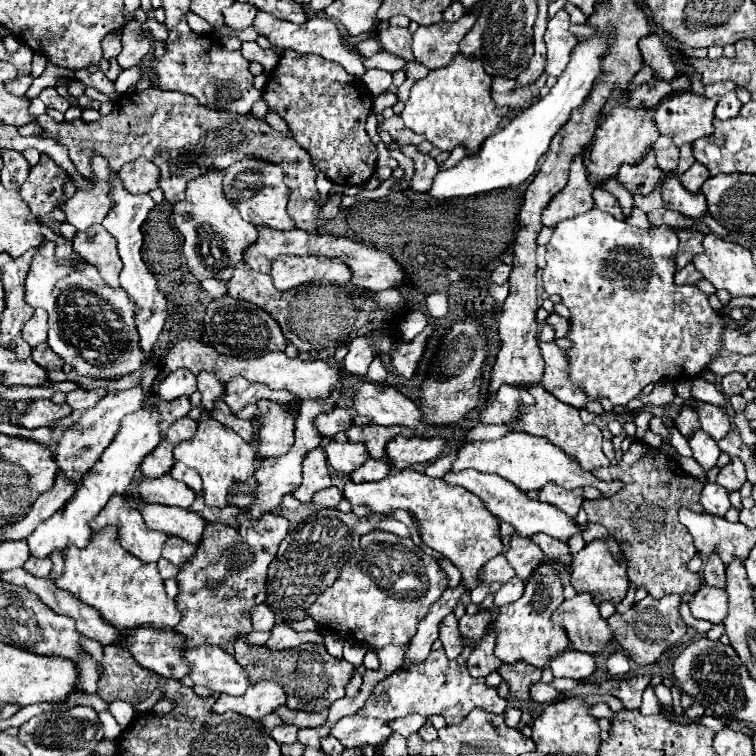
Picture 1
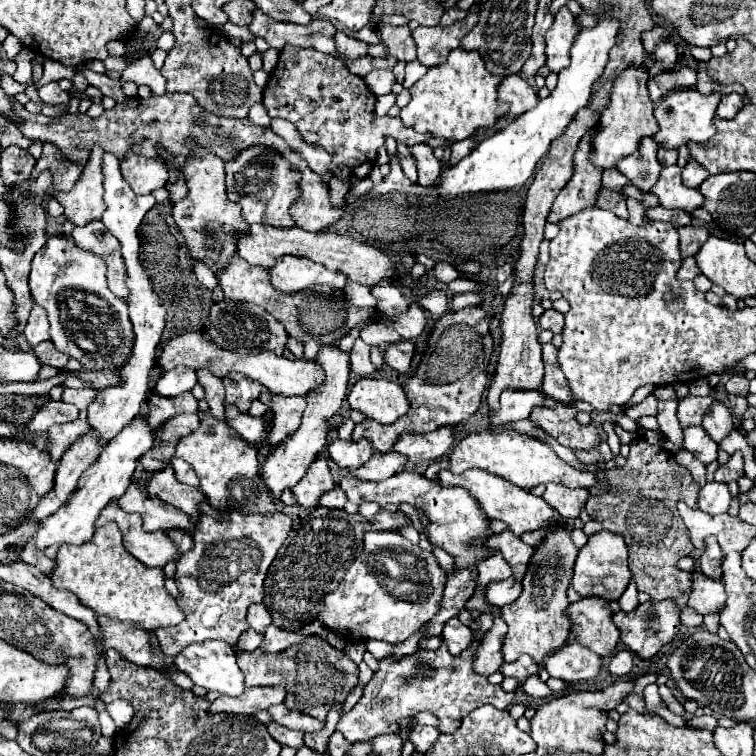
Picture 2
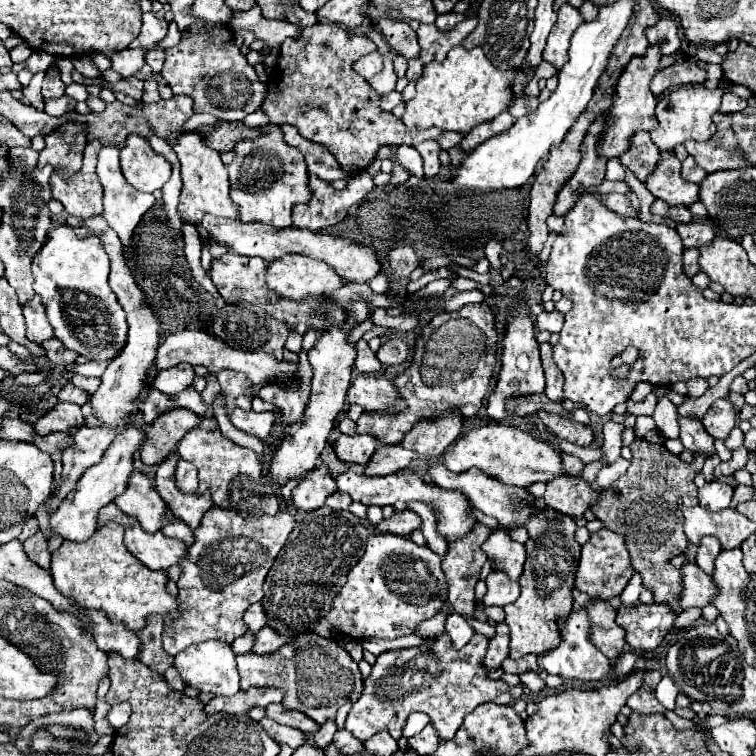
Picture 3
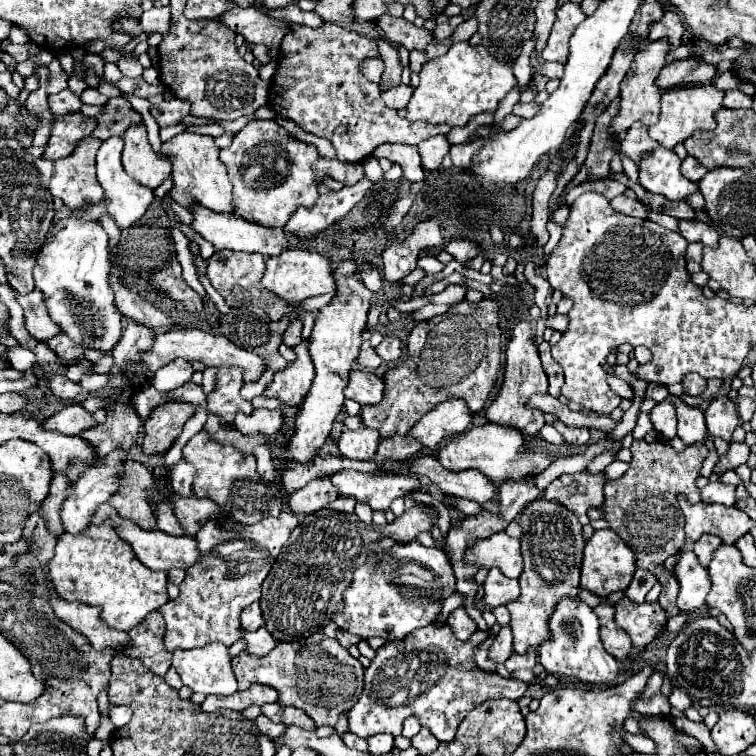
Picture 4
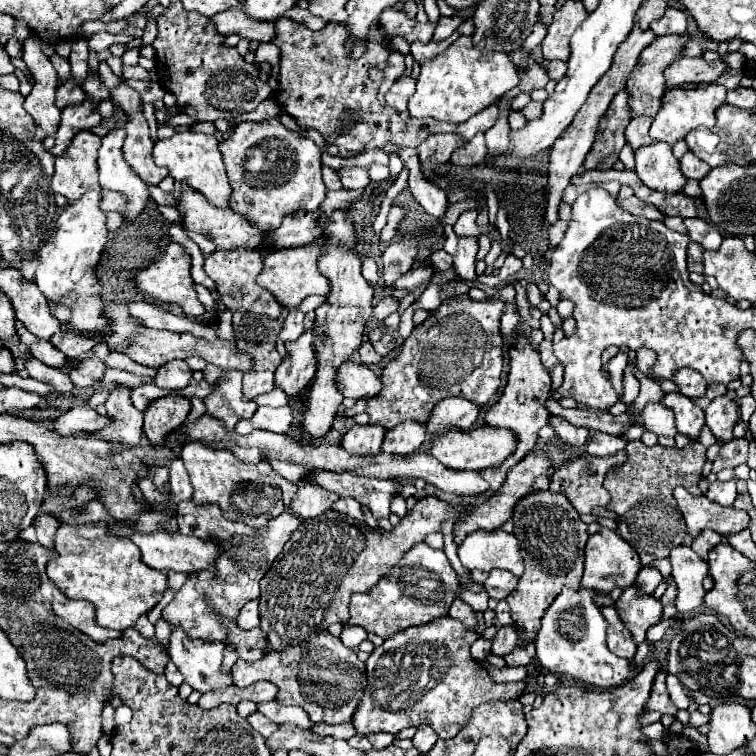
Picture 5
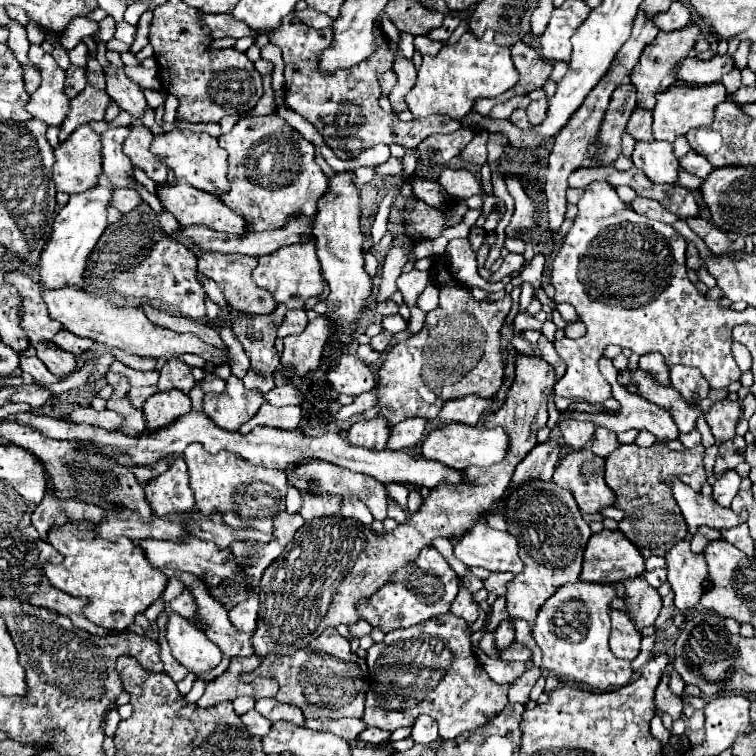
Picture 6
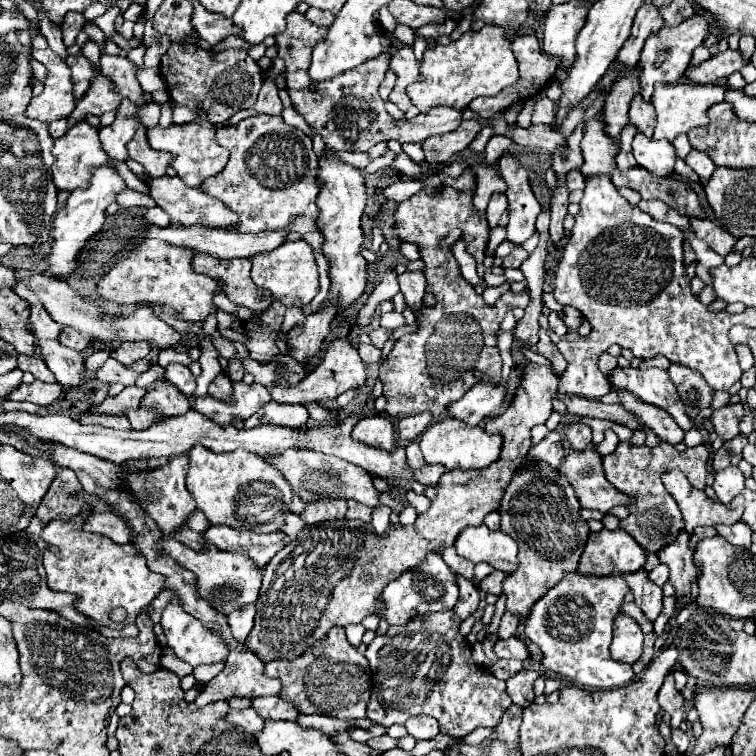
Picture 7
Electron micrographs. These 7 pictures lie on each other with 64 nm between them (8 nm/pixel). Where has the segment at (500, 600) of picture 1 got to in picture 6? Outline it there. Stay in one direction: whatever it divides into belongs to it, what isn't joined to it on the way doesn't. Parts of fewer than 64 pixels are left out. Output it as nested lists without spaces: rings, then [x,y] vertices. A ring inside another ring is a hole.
[[[492,572],[488,580],[484,580],[484,588],[496,596],[504,596],[506,594],[506,584],[512,580],[514,576],[512,574],[498,574],[498,572]]]

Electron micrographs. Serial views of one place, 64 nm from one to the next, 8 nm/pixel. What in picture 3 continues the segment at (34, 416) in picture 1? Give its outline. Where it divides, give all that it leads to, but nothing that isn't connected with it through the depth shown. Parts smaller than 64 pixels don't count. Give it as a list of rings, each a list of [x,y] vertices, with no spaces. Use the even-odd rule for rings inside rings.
[[[60,402],[34,424],[34,430],[40,434],[50,434],[50,432],[58,432],[58,430],[72,432],[80,426],[84,426],[84,416],[80,412],[80,406]]]

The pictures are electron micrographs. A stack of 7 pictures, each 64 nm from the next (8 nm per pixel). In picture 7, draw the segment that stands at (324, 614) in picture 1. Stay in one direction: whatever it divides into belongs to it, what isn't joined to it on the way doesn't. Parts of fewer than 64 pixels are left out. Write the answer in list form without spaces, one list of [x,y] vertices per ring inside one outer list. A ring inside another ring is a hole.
[[[430,552],[426,562],[404,572],[398,580],[390,582],[384,592],[382,600],[386,608],[378,612],[378,616],[384,616],[388,624],[404,624],[406,618],[412,618],[414,614],[430,614],[438,610],[452,610],[454,604],[458,602],[458,584],[454,572],[446,566],[440,554]]]

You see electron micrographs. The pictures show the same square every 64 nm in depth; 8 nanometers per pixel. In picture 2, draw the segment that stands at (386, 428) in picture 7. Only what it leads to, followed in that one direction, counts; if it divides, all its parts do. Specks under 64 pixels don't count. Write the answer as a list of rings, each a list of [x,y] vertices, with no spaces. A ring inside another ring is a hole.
[[[336,438],[330,446],[328,446],[328,454],[330,458],[340,466],[340,468],[360,468],[372,454],[374,450],[370,448],[368,440],[340,440]]]

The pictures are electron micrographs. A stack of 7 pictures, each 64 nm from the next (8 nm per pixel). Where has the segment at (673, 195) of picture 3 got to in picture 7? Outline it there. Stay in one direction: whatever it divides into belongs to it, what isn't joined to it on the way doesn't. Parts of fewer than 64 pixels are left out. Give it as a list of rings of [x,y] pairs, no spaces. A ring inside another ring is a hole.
[[[638,132],[632,142],[632,152],[638,166],[644,166],[656,176],[670,176],[676,162],[676,150],[668,140],[652,140]]]

